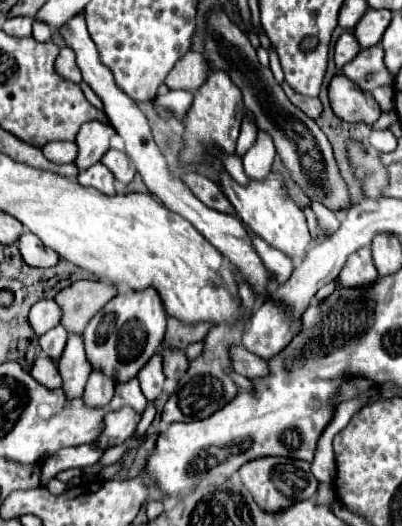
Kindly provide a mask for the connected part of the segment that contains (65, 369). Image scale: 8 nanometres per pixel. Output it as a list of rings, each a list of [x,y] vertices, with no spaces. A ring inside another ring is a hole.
[[[69,333],[65,351],[59,359],[59,371],[63,375],[63,389],[67,391],[69,399],[83,395],[83,387],[87,383],[91,369],[93,367],[85,355],[83,337],[77,333]]]

